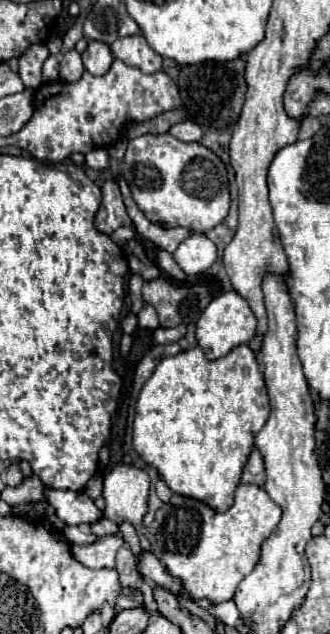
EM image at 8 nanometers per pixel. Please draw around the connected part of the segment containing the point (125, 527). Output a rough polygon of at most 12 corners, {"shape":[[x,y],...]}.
{"shape":[[124,522],[120,533],[133,555],[140,555],[142,548],[134,527]]}

